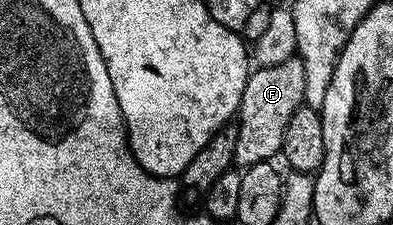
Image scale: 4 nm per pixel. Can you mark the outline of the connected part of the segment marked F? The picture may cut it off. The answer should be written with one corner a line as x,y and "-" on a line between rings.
295,58
267,68
255,67
246,80
238,107
234,164
248,169
265,160
273,161
281,153
288,118
303,107
305,99
304,66
301,59

